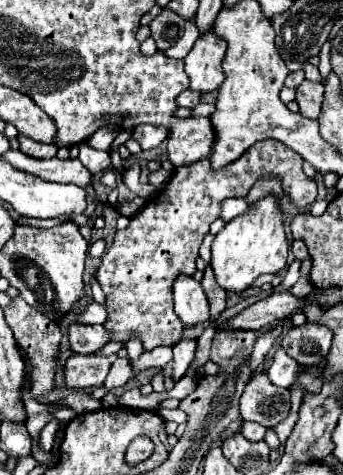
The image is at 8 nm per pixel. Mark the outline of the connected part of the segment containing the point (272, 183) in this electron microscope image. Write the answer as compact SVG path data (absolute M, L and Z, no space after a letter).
M267 176L267 178L257 180L257 182L251 186L251 190L249 190L249 194L245 196L245 200L247 200L247 204L251 204L253 200L257 200L257 198L261 198L261 196L267 196L267 194L271 194L271 192L273 192L277 198L283 198L281 178L277 178L277 176Z

